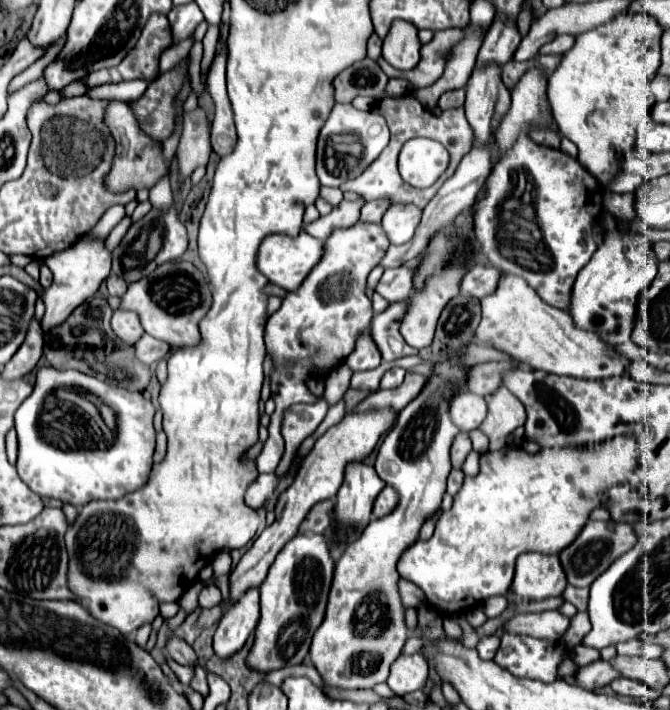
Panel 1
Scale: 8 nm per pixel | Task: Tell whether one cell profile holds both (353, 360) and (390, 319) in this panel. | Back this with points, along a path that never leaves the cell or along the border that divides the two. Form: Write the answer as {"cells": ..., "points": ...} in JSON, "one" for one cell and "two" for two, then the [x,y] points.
{"cells":"two","points":[[369,328],[372,339],[376,342],[376,345],[380,350],[383,361]]}

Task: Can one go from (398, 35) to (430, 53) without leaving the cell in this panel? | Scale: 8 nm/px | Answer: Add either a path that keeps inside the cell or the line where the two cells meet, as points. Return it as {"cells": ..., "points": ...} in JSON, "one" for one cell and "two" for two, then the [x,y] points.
{"cells":"two","points":[[381,55],[393,68],[396,68],[397,70],[412,70],[420,62],[420,49],[422,48],[423,44]]}

